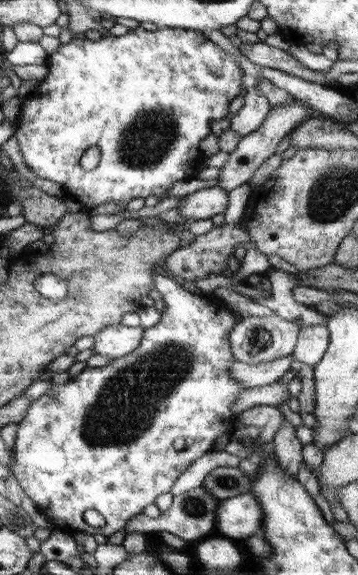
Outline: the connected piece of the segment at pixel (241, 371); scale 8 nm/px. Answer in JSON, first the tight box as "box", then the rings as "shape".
{"box":[229,355,294,388],"shape":[[[292,355],[285,358],[279,358],[272,362],[251,365],[233,360],[229,365],[230,375],[233,375],[246,388],[255,388],[267,386],[274,382],[279,383],[284,374],[291,370],[291,363],[294,357]]]}

